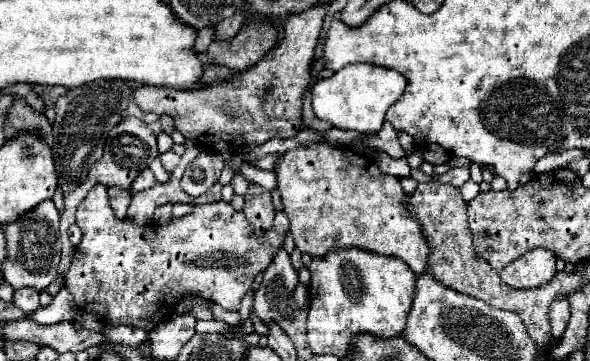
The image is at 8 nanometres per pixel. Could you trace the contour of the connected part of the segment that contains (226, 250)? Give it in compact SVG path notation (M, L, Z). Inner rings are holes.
M96 184L76 208L76 224L82 230L82 242L76 246L74 260L64 274L64 286L74 296L76 308L98 314L106 324L142 328L146 334L150 334L156 324L166 314L170 314L172 306L178 304L178 298L186 294L202 296L211 303L220 304L226 310L238 310L242 296L254 282L254 276L268 268L268 262L272 262L288 232L286 214L276 212L272 230L258 240L252 234L242 212L236 212L224 200L194 206L190 214L182 218L172 218L164 226L140 226L130 218L114 216L108 202L108 192L100 184Z

